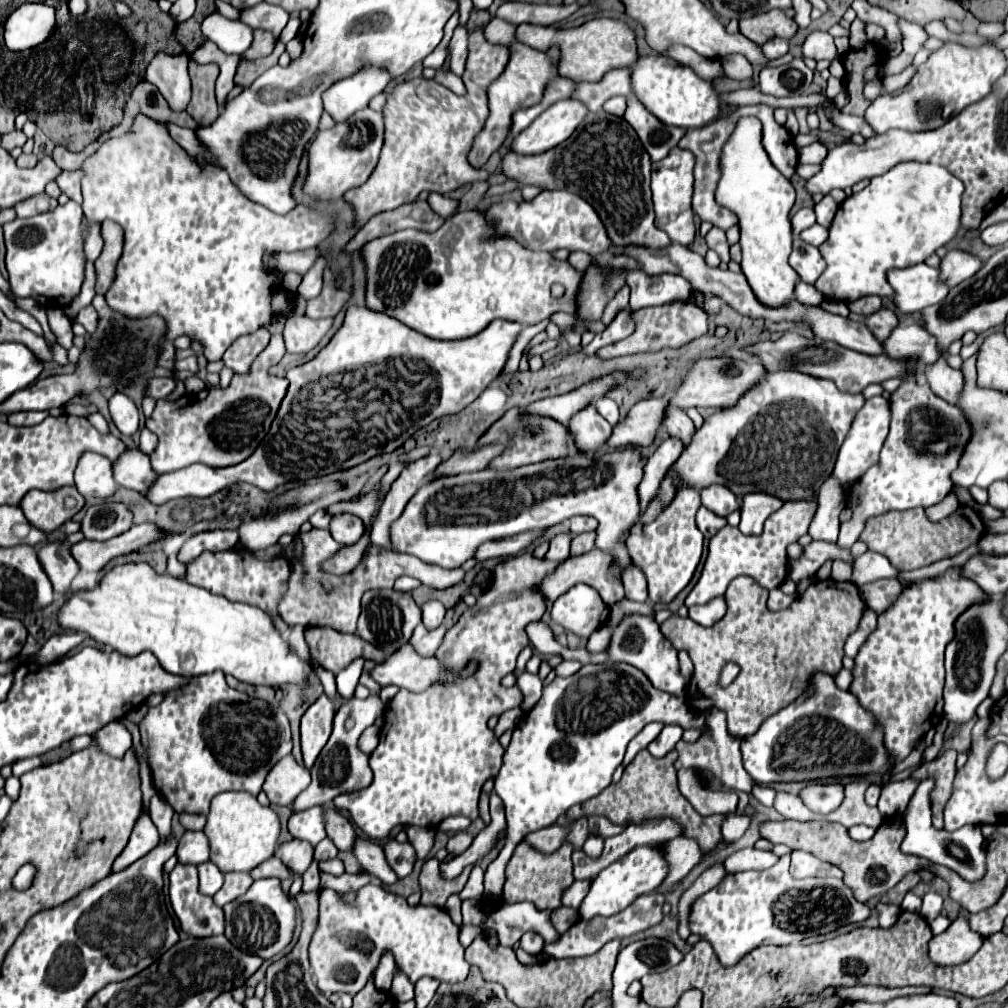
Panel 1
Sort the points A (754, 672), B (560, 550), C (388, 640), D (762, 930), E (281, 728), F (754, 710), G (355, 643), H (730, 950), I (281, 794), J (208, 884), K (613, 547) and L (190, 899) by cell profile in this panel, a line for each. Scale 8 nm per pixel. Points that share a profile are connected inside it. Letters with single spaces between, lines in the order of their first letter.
A F
B
C
D H
E
G
I
J
K
L

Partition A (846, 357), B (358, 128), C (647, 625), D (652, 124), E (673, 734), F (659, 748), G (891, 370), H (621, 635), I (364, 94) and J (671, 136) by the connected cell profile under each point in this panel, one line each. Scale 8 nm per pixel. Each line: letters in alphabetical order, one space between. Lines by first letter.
A G
B
C H
D J
E F
I

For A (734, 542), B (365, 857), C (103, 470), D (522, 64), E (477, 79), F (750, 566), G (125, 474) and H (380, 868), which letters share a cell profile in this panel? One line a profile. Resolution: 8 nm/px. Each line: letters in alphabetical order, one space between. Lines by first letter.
A F
B H
C
D
E
G

